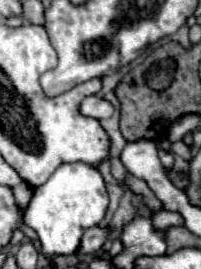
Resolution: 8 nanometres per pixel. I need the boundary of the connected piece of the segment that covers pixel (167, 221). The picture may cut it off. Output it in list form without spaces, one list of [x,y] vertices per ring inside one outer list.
[[[160,209],[158,213],[152,215],[152,227],[154,227],[156,231],[168,231],[168,229],[174,227],[174,225],[182,225],[180,213],[172,213],[172,211]]]

